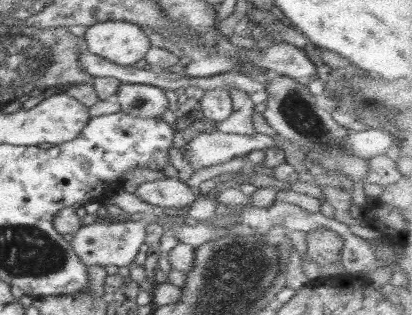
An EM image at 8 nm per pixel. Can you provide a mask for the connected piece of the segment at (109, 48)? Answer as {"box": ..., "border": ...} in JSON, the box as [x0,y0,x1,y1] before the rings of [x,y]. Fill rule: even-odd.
{"box":[83,21,151,66],"border":[[[125,21],[98,22],[86,29],[83,43],[90,52],[123,66],[134,66],[151,48],[144,28]]]}

